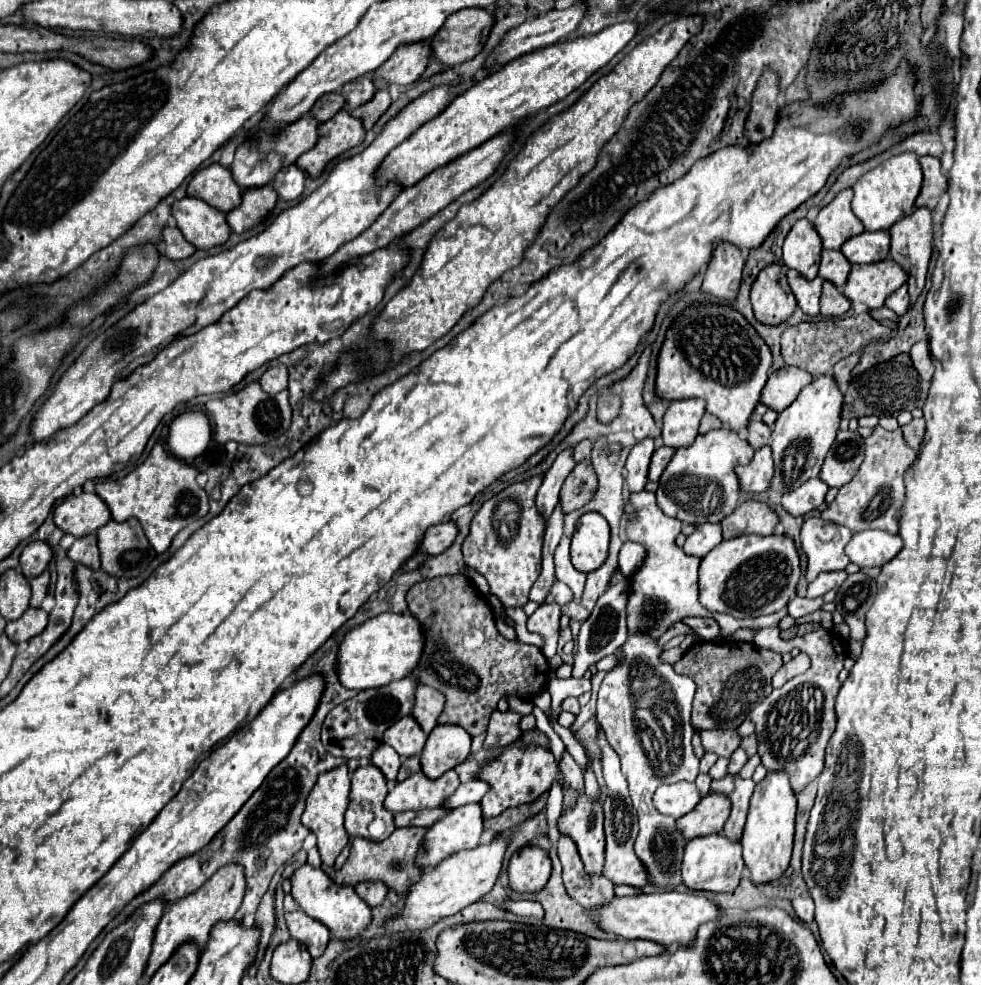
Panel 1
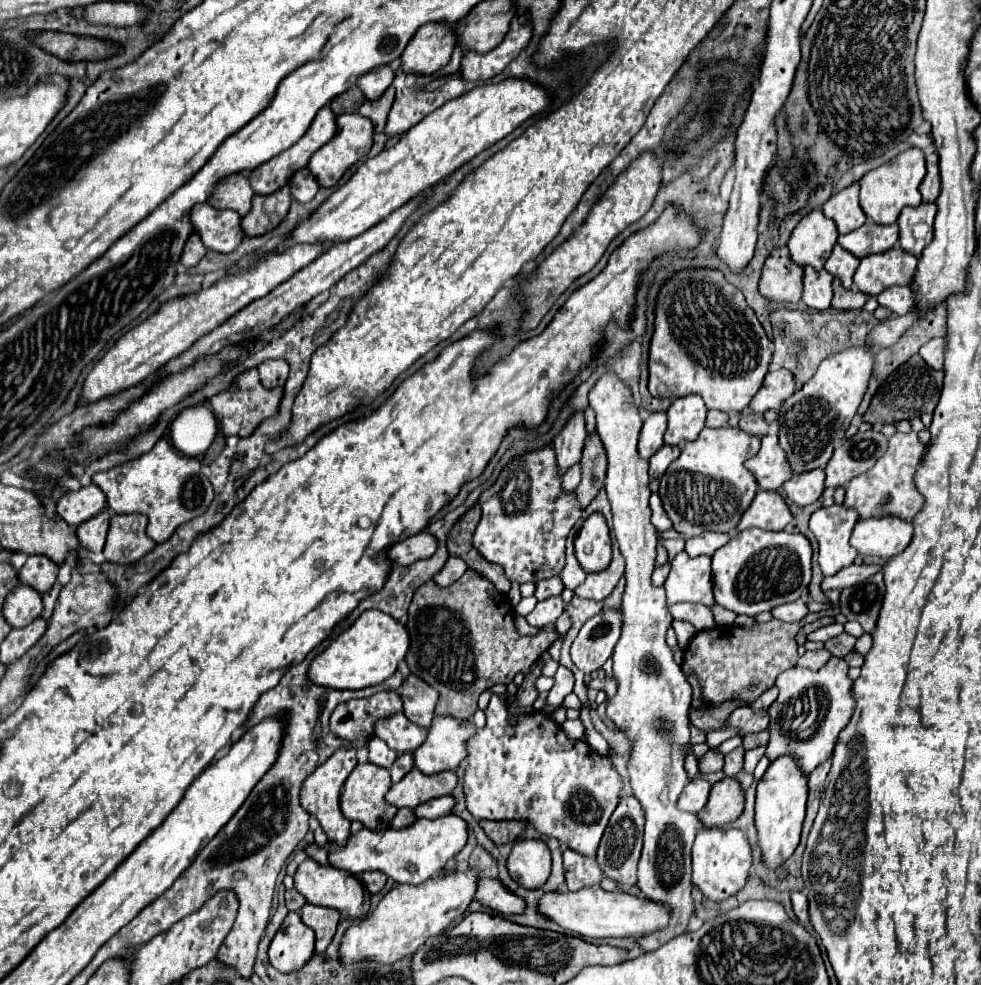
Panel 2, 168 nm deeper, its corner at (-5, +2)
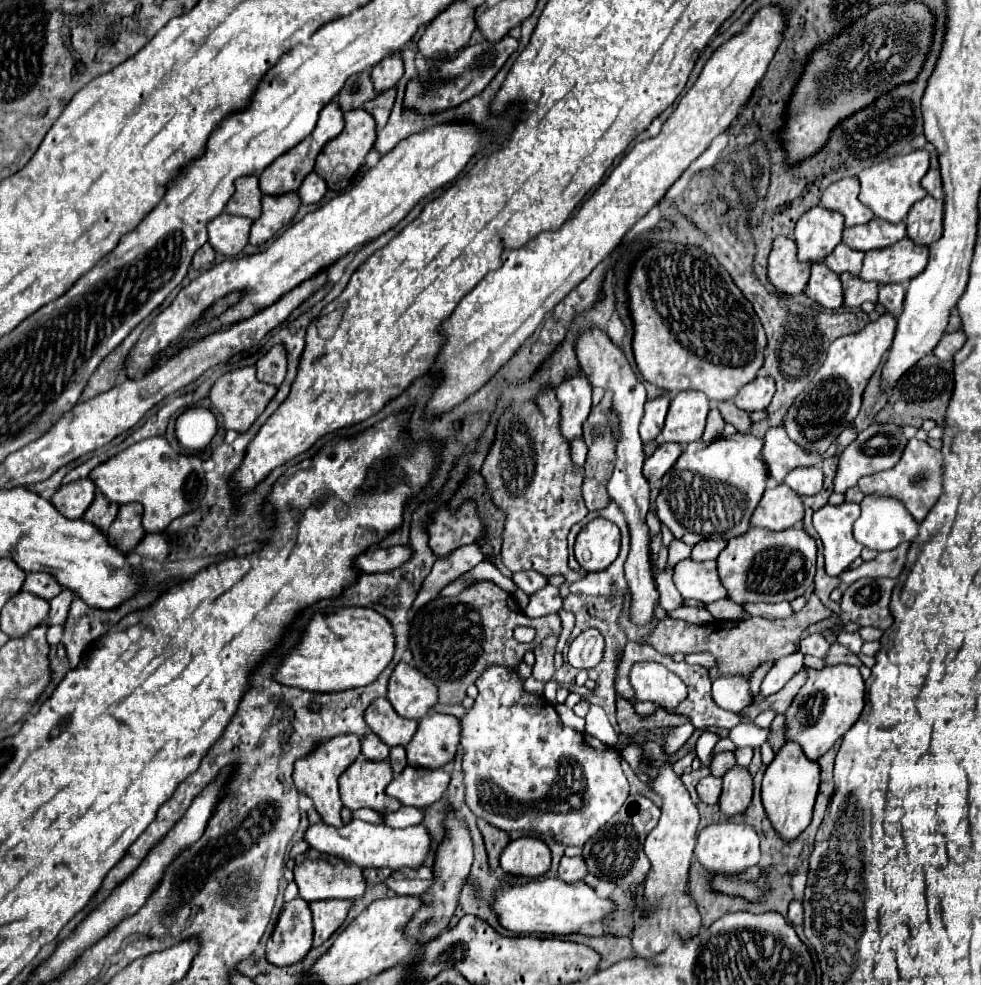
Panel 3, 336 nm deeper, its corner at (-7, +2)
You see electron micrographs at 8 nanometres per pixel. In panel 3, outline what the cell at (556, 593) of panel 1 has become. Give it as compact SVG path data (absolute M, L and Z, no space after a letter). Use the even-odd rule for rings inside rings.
M524 572L524 574L514 574L512 580L520 586L520 590L524 590L528 596L536 594L538 590L542 590L548 584L548 578L542 576L540 572Z

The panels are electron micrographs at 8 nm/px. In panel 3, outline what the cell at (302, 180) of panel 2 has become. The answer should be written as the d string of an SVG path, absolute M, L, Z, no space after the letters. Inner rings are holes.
M308 174L302 182L302 186L298 188L298 196L302 200L302 204L318 204L326 194L326 182L318 176L318 174Z

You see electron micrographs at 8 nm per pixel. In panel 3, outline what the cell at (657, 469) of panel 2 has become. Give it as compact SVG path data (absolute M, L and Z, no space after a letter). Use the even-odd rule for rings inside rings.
M660 444L656 448L656 452L650 458L646 458L646 462L644 462L644 478L650 484L660 482L662 476L678 460L680 454L682 454L682 446L680 444Z

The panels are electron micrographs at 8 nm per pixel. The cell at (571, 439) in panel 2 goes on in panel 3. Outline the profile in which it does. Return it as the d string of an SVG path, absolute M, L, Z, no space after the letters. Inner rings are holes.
M578 374L558 386L556 398L560 400L560 432L570 444L582 436L582 424L592 408L592 388L584 374Z

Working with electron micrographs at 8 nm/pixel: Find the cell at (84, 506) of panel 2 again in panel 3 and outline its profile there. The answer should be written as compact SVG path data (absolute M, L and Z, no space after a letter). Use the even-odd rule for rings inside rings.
M84 478L84 480L76 480L76 482L70 482L70 484L64 484L52 496L52 504L66 518L82 518L82 514L94 502L94 496L96 496L94 482L90 478Z

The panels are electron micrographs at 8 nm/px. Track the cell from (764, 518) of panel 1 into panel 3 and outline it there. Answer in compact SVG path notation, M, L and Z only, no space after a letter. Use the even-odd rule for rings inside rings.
M778 484L764 492L760 504L756 506L750 526L768 528L768 530L784 530L792 528L804 516L802 500L796 492L792 492L786 484Z

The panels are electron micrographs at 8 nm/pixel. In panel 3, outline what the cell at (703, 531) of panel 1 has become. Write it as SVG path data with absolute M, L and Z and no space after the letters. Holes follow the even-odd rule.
M704 540L698 542L696 546L692 546L692 558L696 562L704 562L704 560L714 560L718 558L718 554L726 548L724 540Z

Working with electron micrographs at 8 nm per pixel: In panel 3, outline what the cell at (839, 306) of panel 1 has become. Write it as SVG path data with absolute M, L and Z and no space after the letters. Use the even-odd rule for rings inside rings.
M848 272L840 274L842 288L844 288L844 306L846 308L860 308L864 302L878 302L878 284L864 282Z

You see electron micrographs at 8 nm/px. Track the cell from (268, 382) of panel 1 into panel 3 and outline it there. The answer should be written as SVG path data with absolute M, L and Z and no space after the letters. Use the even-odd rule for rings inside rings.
M272 346L258 362L258 378L260 382L280 386L284 376L286 376L286 354L282 346Z

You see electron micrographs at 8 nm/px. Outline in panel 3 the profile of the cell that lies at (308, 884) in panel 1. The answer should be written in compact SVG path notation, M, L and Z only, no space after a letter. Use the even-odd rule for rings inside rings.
M308 852L298 858L298 862L294 866L294 882L298 884L300 898L304 898L306 902L332 900L332 898L354 902L354 900L362 898L366 892L366 882L364 882L362 870L356 870L354 866L344 866L344 862L340 862L340 858L326 858L316 852Z

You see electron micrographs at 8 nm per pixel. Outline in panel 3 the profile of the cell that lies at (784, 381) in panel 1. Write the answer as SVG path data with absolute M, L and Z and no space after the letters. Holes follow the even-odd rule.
M756 378L756 382L750 382L748 386L744 386L744 390L740 390L740 394L736 394L734 404L740 406L742 410L766 410L772 402L772 396L776 392L776 382L772 382L774 378Z

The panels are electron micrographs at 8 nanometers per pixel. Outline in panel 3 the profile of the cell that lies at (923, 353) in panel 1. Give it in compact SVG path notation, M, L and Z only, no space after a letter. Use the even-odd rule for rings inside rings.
M958 330L958 332L952 332L952 334L944 334L942 340L938 342L938 346L932 350L932 354L942 360L942 362L948 362L954 358L954 354L960 350L960 346L964 344L964 334Z

